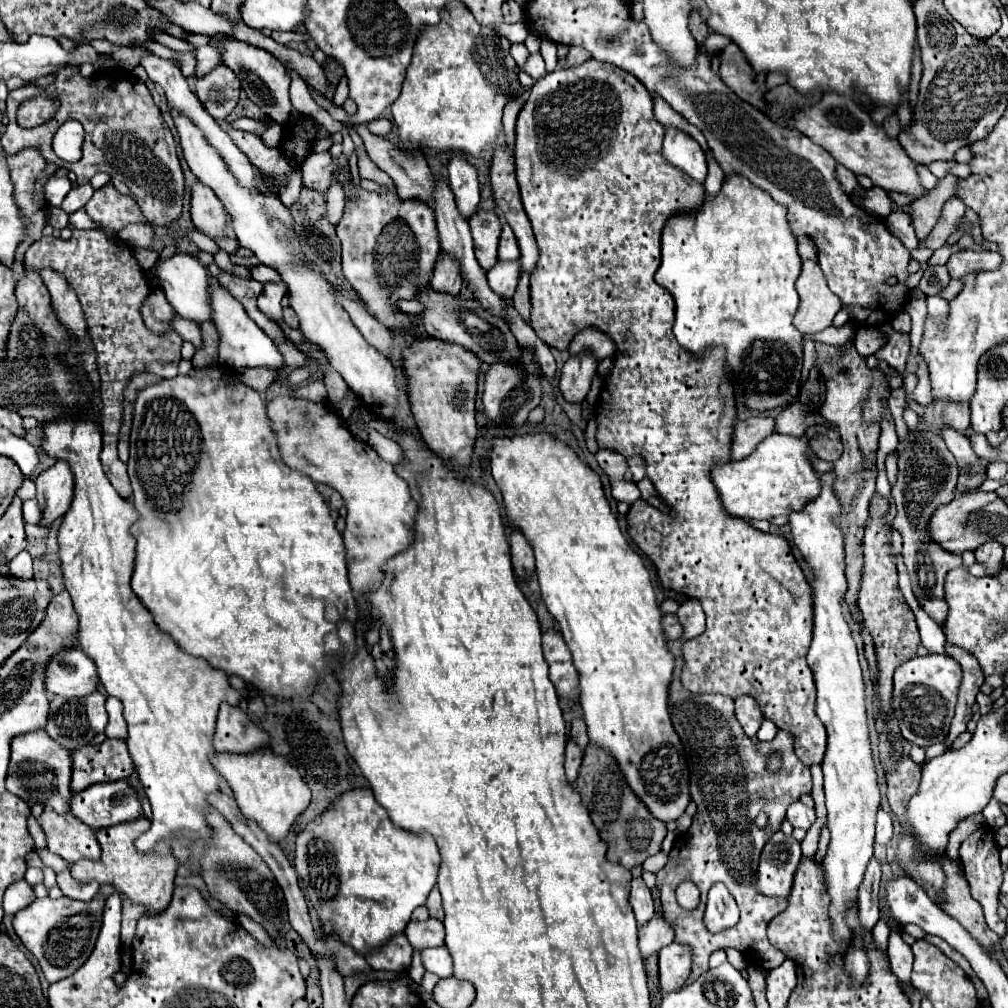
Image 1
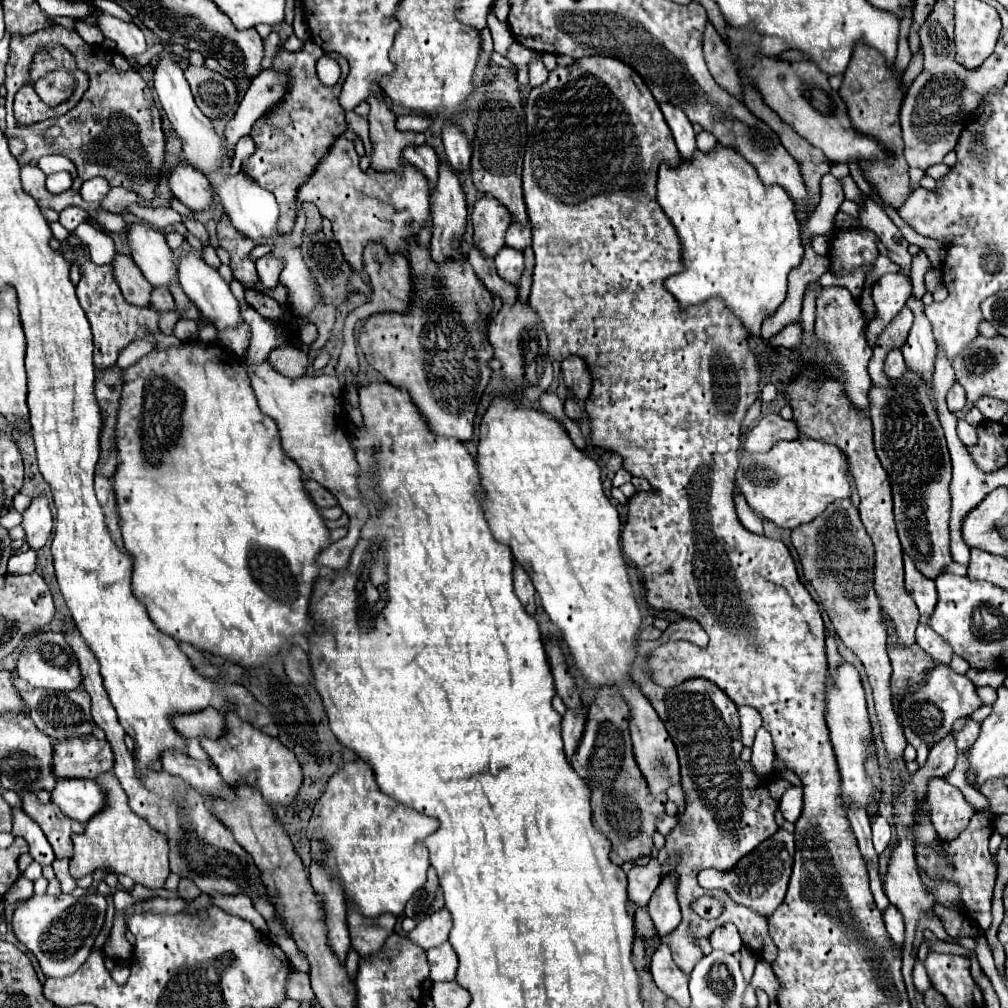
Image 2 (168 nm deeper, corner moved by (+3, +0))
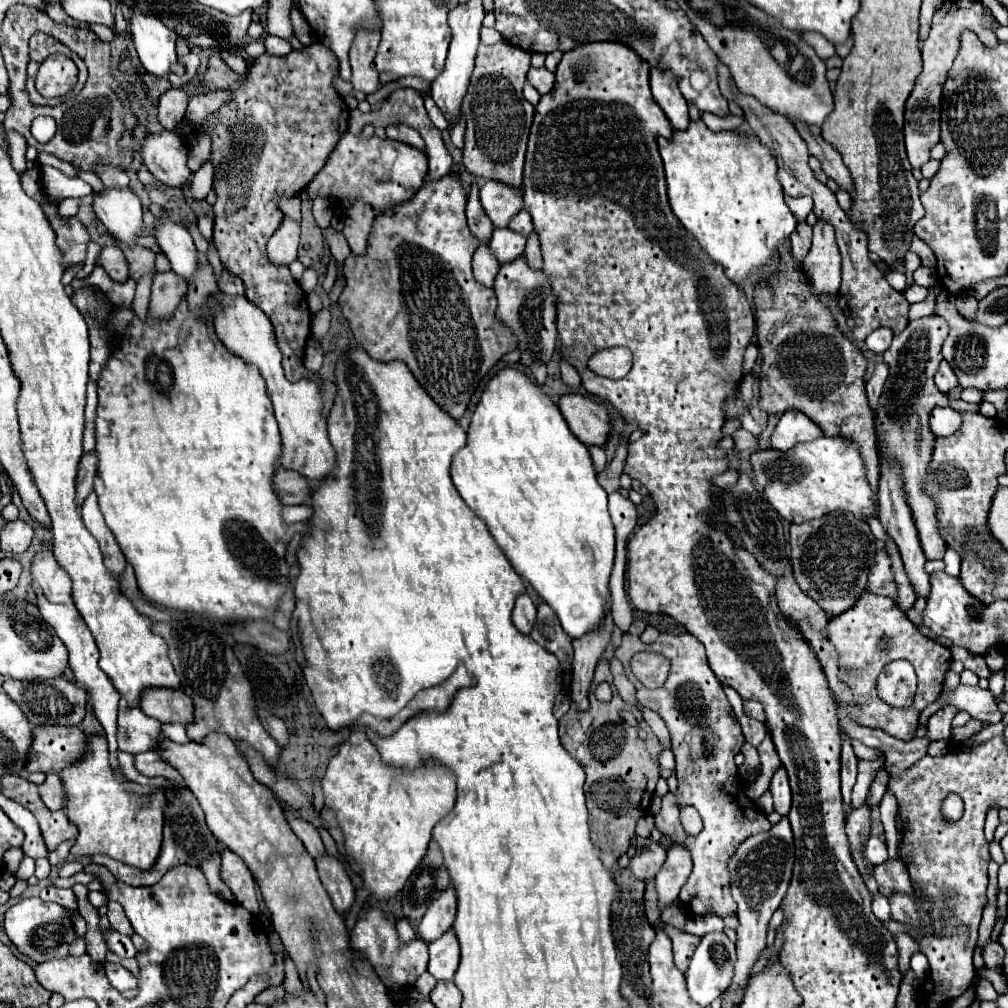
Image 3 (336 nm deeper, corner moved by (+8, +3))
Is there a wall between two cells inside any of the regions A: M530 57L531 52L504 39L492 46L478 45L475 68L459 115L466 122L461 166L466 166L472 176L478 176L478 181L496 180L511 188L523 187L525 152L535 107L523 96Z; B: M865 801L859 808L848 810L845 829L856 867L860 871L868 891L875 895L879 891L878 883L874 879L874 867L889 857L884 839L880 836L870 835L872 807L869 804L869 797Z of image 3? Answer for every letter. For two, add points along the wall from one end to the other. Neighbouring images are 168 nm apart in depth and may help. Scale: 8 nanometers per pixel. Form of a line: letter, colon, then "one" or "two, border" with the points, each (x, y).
A: one
B: two, border (871, 835), (866, 841), (863, 853), (874, 866)

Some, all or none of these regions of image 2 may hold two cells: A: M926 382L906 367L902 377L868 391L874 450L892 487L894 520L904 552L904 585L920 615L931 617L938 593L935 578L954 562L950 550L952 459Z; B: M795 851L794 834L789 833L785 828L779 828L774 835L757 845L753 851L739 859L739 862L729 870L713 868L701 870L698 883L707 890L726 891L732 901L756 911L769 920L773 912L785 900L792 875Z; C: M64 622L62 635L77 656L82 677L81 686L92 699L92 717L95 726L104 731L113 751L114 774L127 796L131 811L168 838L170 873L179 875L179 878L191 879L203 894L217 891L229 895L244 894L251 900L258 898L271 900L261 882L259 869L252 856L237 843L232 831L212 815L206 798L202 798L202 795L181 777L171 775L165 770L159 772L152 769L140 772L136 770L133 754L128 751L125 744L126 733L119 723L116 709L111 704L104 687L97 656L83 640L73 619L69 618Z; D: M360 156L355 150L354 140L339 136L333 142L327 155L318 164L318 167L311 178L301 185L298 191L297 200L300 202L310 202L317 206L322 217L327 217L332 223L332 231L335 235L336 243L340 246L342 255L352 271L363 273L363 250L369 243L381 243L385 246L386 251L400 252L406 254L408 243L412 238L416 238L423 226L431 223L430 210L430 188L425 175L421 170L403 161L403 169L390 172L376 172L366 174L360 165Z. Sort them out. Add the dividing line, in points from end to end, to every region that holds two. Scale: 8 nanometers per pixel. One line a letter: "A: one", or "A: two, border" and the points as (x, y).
A: two, border (904, 554), (907, 553), (909, 555), (916, 568), (922, 574), (933, 580)
B: one
C: one
D: one

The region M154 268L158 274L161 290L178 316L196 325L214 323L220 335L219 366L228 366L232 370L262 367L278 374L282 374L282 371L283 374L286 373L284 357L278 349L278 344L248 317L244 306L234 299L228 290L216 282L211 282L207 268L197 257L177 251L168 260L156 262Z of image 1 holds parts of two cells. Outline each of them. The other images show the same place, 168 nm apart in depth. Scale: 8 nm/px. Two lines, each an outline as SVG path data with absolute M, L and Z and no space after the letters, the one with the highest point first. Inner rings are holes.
M177 251L168 260L156 262L154 268L158 274L157 279L160 281L161 290L178 316L196 323L196 325L214 321L212 302L209 296L211 278L207 268L201 264L197 257Z
M216 282L209 284L209 296L212 302L213 323L220 335L219 366L228 366L232 370L240 368L265 368L286 373L284 357L271 337L248 317L244 306L234 299L230 292Z

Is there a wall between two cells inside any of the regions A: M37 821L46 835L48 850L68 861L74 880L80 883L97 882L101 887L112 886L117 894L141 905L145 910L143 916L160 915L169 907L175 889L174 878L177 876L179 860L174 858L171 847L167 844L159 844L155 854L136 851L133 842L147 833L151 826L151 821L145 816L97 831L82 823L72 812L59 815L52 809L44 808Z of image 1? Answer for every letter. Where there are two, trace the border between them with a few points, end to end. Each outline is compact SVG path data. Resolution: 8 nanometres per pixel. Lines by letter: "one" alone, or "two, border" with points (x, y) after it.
A: two, border (95, 831), (100, 848), (99, 857), (96, 860), (80, 858), (70, 865)

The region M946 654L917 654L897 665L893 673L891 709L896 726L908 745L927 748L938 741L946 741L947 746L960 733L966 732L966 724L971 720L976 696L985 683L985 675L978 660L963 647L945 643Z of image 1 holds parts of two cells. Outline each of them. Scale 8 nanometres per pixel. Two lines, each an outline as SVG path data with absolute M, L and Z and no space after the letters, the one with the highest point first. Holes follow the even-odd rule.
M946 642L945 651L946 654L958 661L962 670L955 715L945 739L947 746L950 747L960 733L967 731L966 724L971 720L972 706L975 704L978 692L980 692L980 686L985 683L985 675L982 674L982 669L976 657L964 650L963 647Z
M917 654L897 665L893 673L891 709L896 726L908 745L927 748L938 741L945 741L955 715L955 706L962 670L956 659L948 654Z

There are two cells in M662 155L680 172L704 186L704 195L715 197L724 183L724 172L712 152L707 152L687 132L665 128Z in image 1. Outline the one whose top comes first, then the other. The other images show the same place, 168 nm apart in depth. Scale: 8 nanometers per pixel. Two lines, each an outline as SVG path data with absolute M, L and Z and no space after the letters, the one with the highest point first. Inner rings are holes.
M665 128L662 155L680 172L703 184L708 175L706 153L687 132L678 128Z
M712 152L706 153L706 160L708 163L708 175L703 183L704 195L715 197L724 183L725 176L720 165L714 159Z

